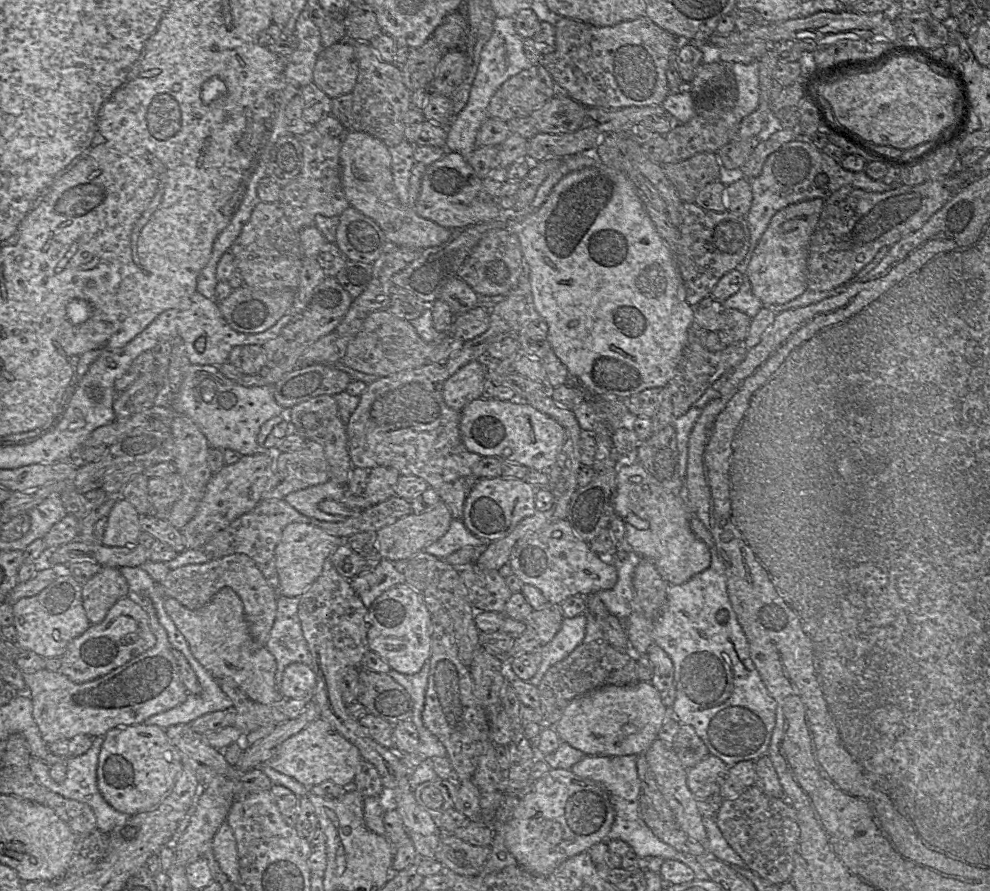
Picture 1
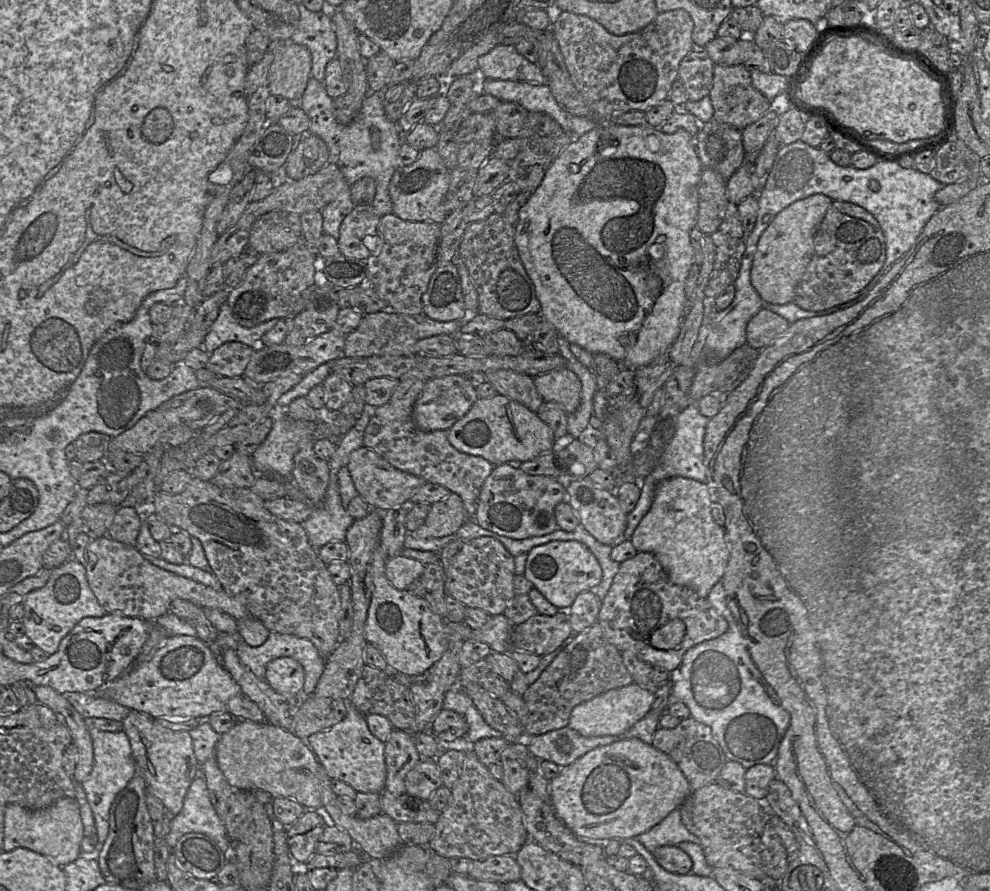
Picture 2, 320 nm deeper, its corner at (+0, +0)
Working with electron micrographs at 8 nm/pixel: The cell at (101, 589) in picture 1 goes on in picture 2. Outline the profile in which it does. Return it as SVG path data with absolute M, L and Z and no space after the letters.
M68 559L68 561L53 569L47 583L43 587L28 593L29 591L30 577L11 589L11 593L23 595L23 599L21 603L10 607L8 632L9 635L13 637L13 640L14 636L26 635L36 647L39 647L49 655L57 651L61 640L79 621L87 617L102 617L107 614L106 610L98 602L89 585L85 566L76 559Z

